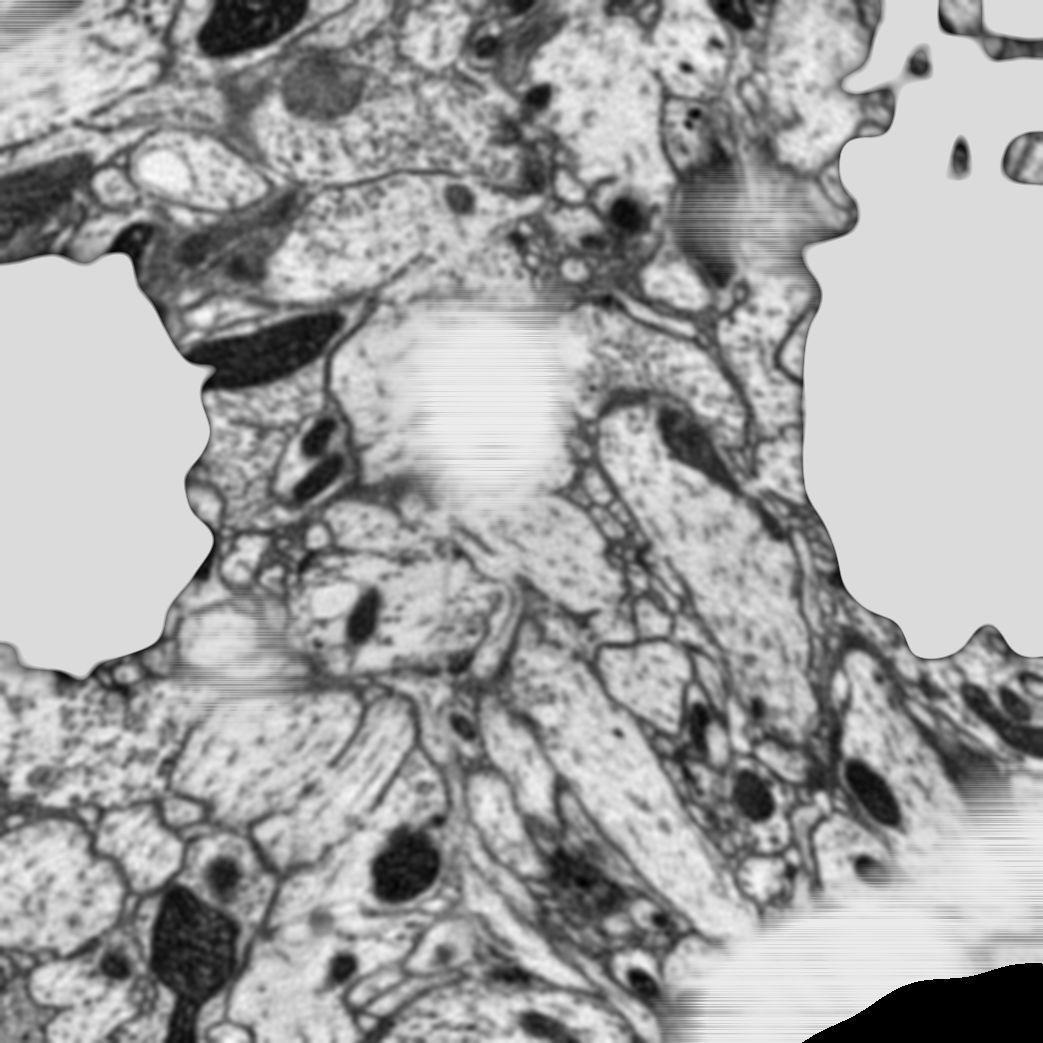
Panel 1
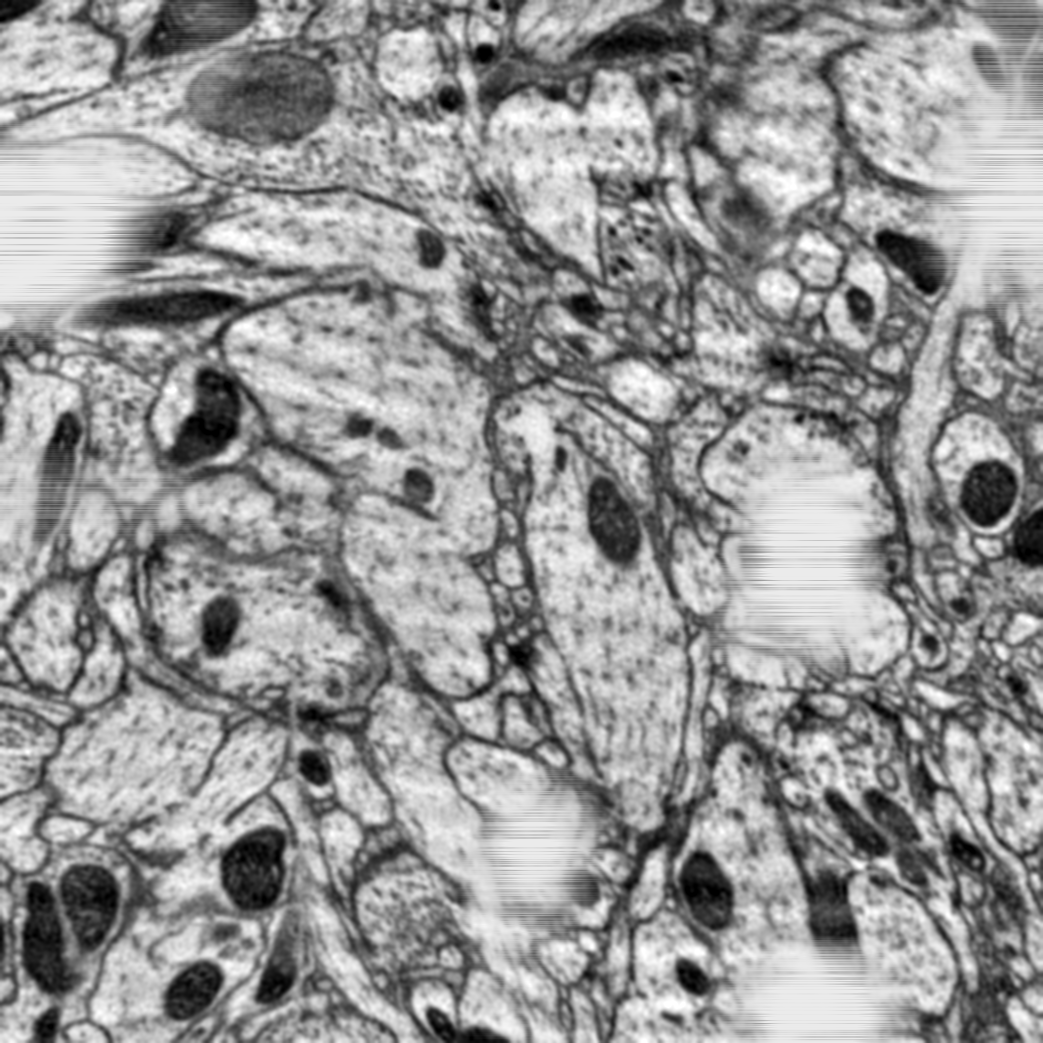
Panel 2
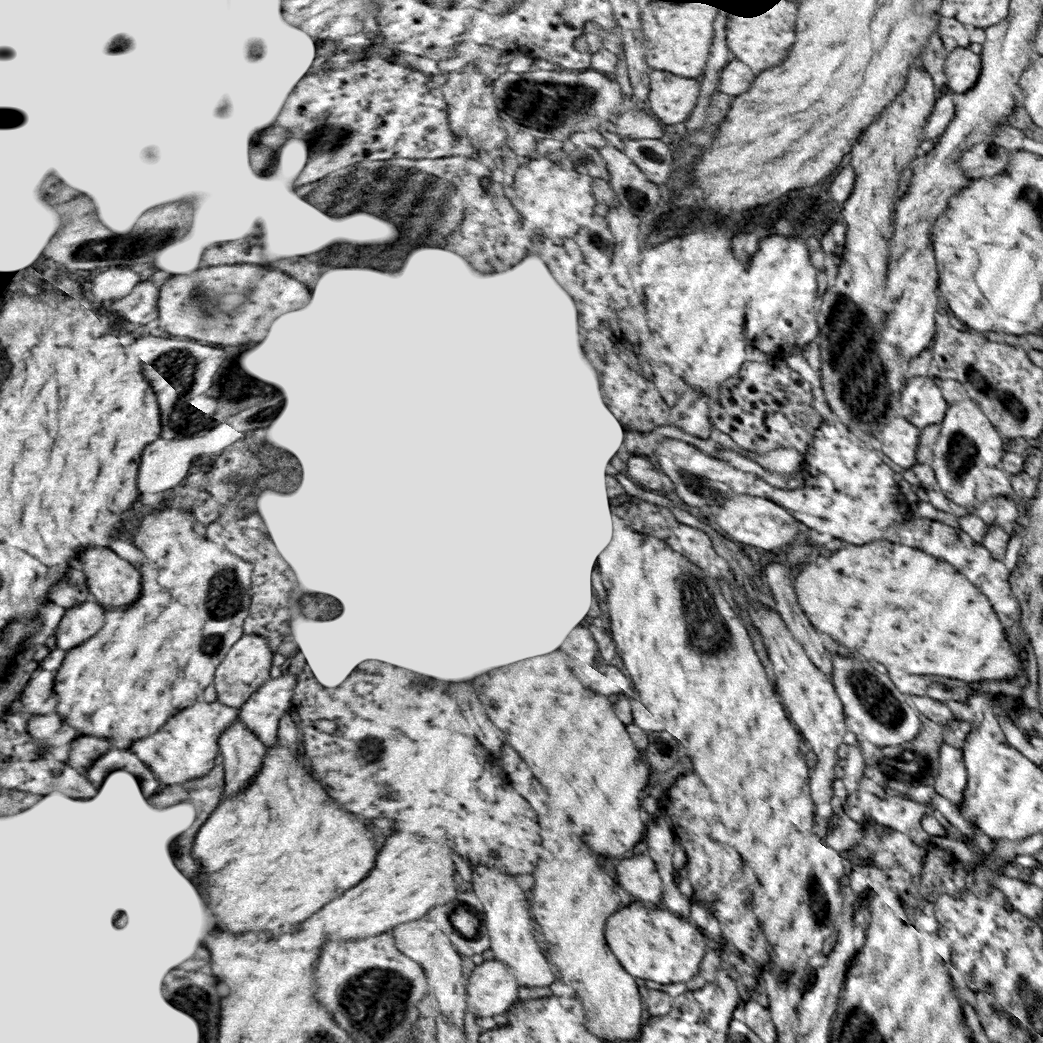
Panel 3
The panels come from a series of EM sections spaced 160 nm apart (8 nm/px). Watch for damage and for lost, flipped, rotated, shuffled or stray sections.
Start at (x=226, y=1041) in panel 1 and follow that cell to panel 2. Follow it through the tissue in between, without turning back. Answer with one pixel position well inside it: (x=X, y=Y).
(x=85, y=1035)

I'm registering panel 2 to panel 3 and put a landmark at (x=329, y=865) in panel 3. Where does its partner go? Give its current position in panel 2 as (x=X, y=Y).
(x=194, y=734)

